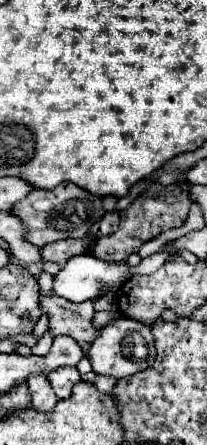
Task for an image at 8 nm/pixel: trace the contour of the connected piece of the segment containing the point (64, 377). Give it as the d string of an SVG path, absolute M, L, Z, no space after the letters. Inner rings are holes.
M60 367L50 373L48 381L50 381L54 393L58 395L58 399L68 399L72 395L74 383L80 381L80 373L76 367Z

